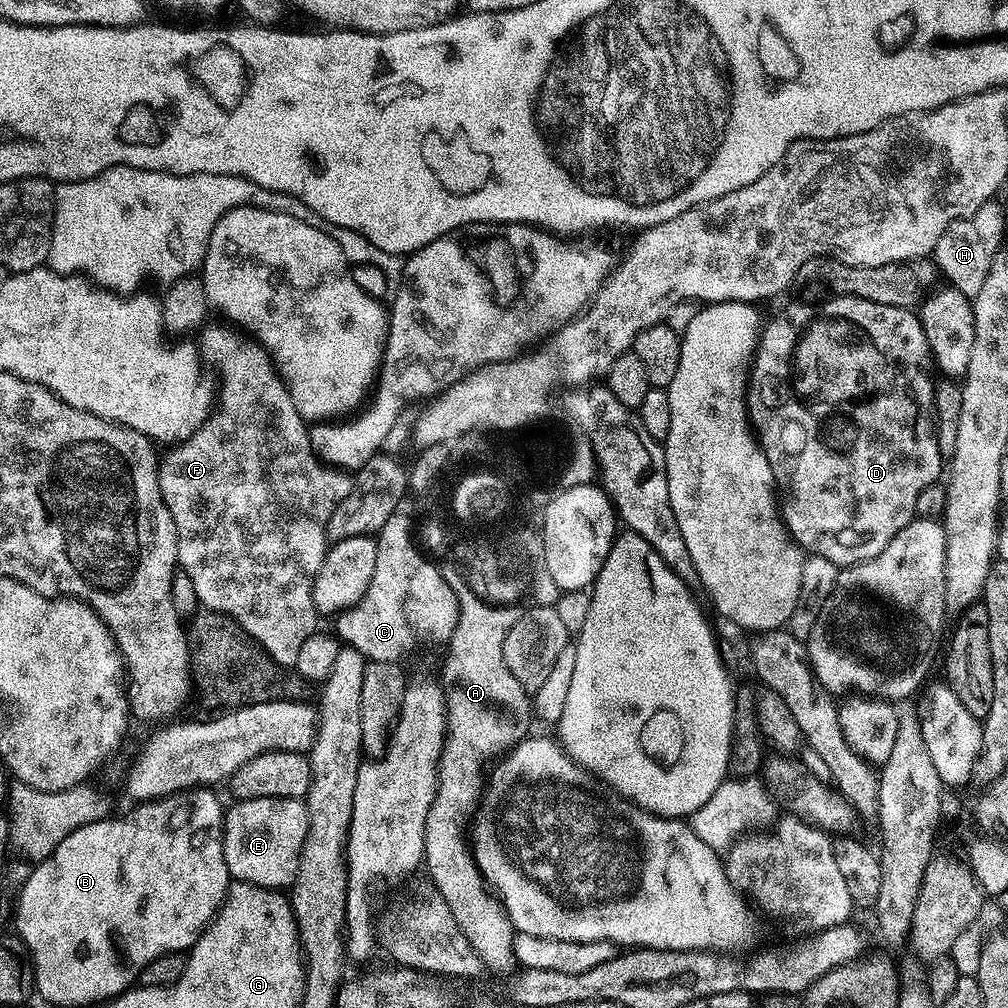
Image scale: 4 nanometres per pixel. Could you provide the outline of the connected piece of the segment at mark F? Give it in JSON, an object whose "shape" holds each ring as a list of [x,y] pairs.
{"shape":[[[209,323],[203,329],[203,332],[205,332],[200,340],[198,339],[198,342],[202,347],[205,359],[207,361],[209,359],[221,371],[220,376],[224,382],[224,390],[221,394],[219,391],[218,394],[219,408],[191,439],[165,451],[168,453],[165,456],[163,453],[158,464],[162,498],[170,510],[170,518],[174,518],[174,526],[176,527],[178,568],[179,571],[190,574],[190,582],[194,582],[194,594],[198,594],[200,604],[203,607],[213,608],[216,612],[224,612],[231,616],[247,630],[249,636],[268,653],[268,657],[274,663],[292,666],[298,657],[298,650],[302,649],[302,644],[306,641],[306,638],[310,638],[318,631],[318,625],[316,625],[318,613],[314,604],[314,594],[312,593],[314,580],[318,570],[322,570],[324,555],[328,553],[330,547],[328,523],[334,514],[334,510],[342,502],[342,498],[346,498],[346,494],[350,494],[354,480],[345,471],[337,470],[322,463],[316,453],[312,451],[309,425],[298,414],[286,386],[280,381],[280,376],[276,372],[270,354],[263,346],[235,327],[225,326],[223,323],[220,323],[221,325],[211,324]]]}

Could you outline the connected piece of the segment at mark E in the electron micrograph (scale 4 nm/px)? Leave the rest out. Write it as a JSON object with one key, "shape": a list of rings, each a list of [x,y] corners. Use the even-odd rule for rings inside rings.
{"shape":[[[250,798],[236,800],[233,805],[224,813],[224,857],[229,877],[259,888],[291,889],[311,826],[307,803],[294,798]]]}

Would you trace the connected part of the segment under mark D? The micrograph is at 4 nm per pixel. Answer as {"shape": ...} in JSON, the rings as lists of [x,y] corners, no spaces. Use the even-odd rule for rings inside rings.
{"shape":[[[832,296],[812,316],[804,304],[792,304],[780,312],[772,321],[763,325],[760,343],[754,363],[750,369],[748,386],[748,418],[760,442],[760,449],[770,462],[770,470],[776,479],[778,507],[784,524],[793,540],[805,553],[830,558],[837,566],[861,564],[886,550],[903,533],[910,521],[917,519],[918,494],[926,486],[937,483],[942,476],[942,457],[938,450],[936,421],[932,407],[934,387],[934,361],[928,348],[926,334],[920,325],[919,315],[913,309],[898,306],[882,306],[882,302],[866,302],[866,298],[853,296]]]}

